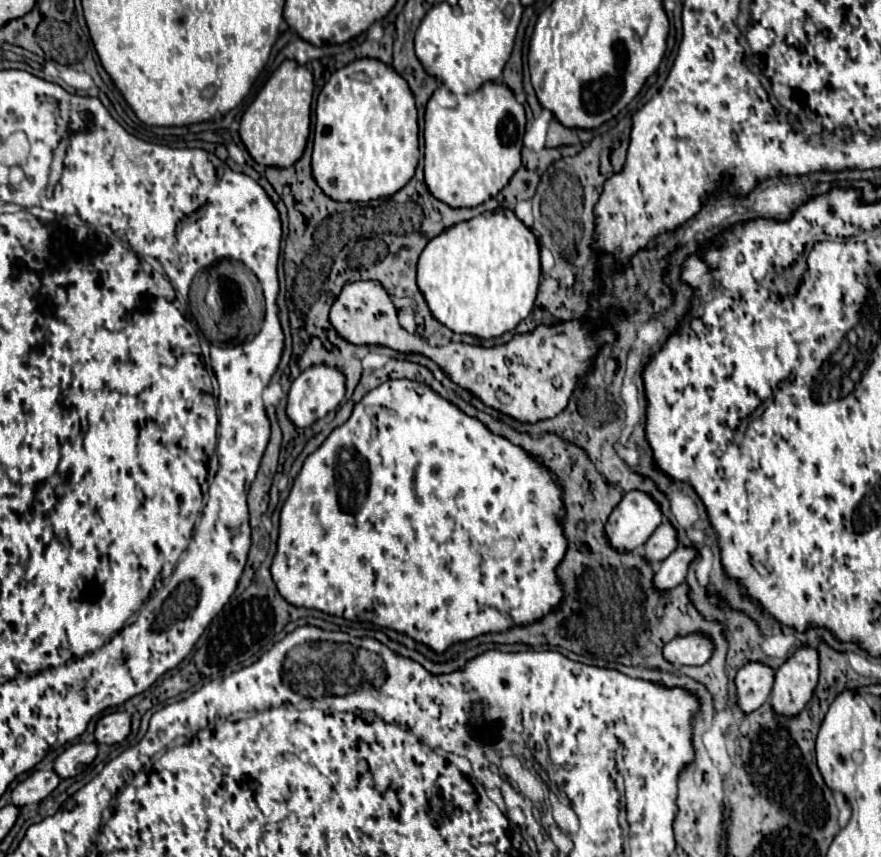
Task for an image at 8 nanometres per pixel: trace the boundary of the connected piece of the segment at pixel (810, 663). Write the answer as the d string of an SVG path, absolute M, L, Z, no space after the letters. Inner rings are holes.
M801 647L775 671L775 683L769 699L773 713L781 717L795 717L801 709L805 709L817 685L817 663L817 651Z

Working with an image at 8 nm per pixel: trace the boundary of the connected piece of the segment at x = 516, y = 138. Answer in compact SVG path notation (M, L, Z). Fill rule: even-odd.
M487 83L475 95L453 95L441 85L425 109L424 180L429 193L441 203L459 207L477 207L509 183L513 173L521 167L521 147L525 135L525 109L513 97L513 91L503 83Z

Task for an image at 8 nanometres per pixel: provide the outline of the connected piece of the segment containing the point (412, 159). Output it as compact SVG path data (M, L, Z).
M357 59L335 71L317 97L313 179L333 201L373 201L397 193L415 175L419 161L417 109L407 81L375 59Z

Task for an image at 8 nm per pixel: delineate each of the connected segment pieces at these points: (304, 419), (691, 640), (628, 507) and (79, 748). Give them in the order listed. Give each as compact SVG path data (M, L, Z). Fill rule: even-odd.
M313 365L293 381L287 399L287 417L297 427L311 427L315 421L323 419L329 411L333 411L343 397L345 397L343 373L339 369L331 369L325 365Z
M701 633L675 637L663 649L665 661L673 665L703 665L709 661L711 655L713 655L713 643Z
M629 491L609 515L605 537L609 537L613 549L629 553L647 543L651 533L661 525L661 519L659 505L647 493Z
M77 743L65 749L55 761L53 761L53 771L61 777L75 777L81 773L81 765L89 765L97 755L97 743Z

